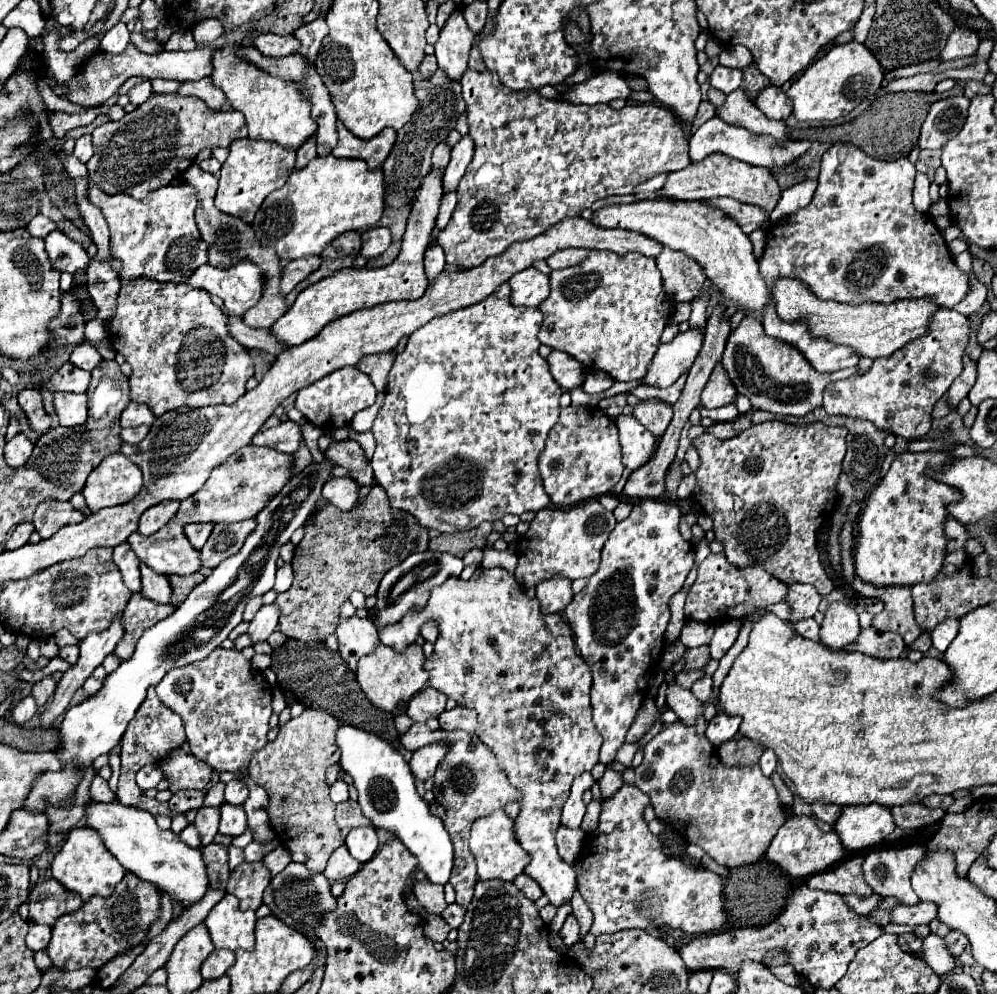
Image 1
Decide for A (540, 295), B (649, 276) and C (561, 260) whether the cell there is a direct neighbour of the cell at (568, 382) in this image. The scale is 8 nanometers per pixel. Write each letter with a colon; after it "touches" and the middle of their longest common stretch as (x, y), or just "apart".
A: apart
B: touches (572, 357)
C: apart

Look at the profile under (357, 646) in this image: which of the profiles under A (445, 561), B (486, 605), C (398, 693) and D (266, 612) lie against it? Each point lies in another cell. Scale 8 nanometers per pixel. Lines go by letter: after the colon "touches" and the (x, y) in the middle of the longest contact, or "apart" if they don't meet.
A: touches (373, 622)
B: touches (378, 635)
C: touches (364, 655)
D: apart

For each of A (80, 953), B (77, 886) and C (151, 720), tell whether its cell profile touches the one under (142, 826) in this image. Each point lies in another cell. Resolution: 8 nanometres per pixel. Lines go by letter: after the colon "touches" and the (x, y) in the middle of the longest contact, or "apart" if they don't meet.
A: touches (143, 880)
B: touches (107, 848)
C: touches (124, 804)

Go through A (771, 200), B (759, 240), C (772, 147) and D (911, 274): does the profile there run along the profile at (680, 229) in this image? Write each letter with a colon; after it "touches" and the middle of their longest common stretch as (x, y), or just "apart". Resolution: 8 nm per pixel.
A: touches (684, 199)
B: touches (752, 247)
C: apart
D: touches (766, 286)

